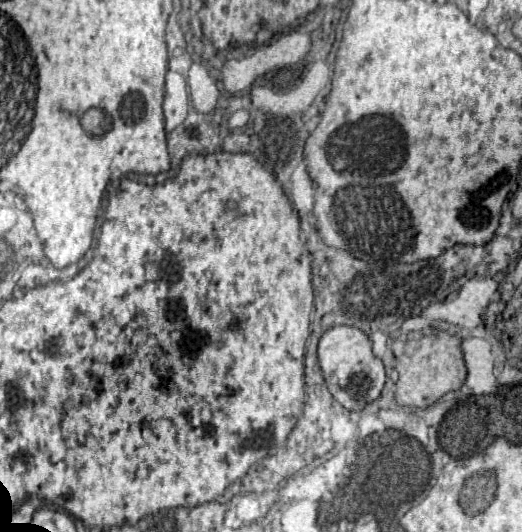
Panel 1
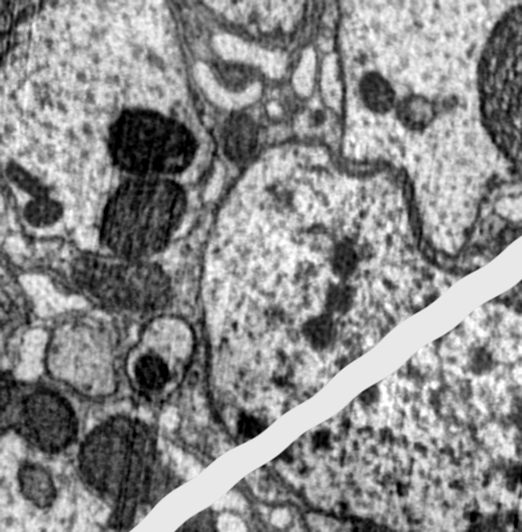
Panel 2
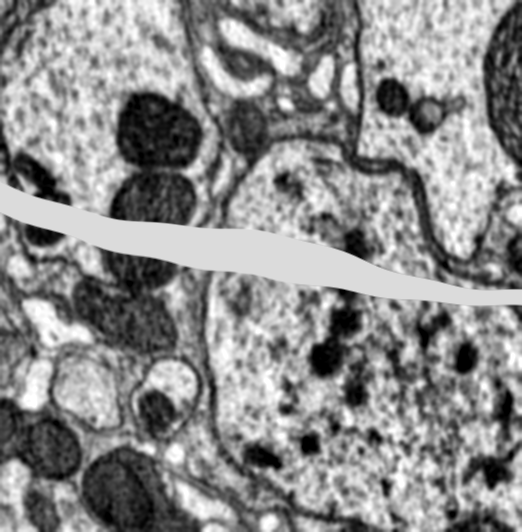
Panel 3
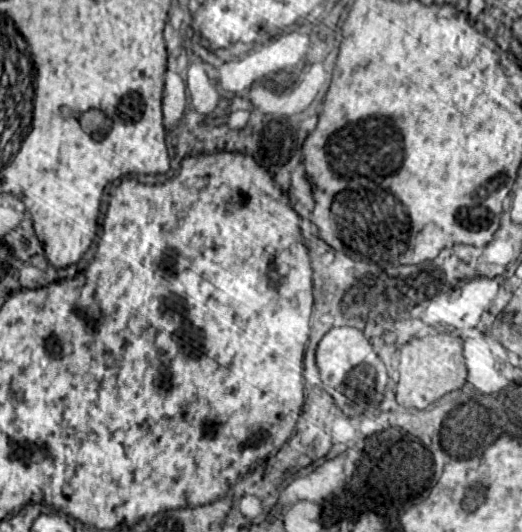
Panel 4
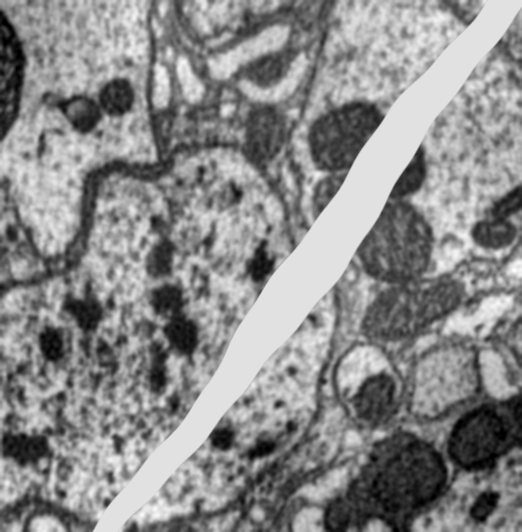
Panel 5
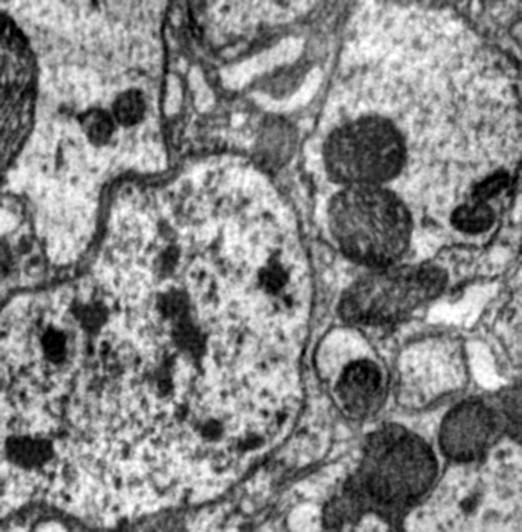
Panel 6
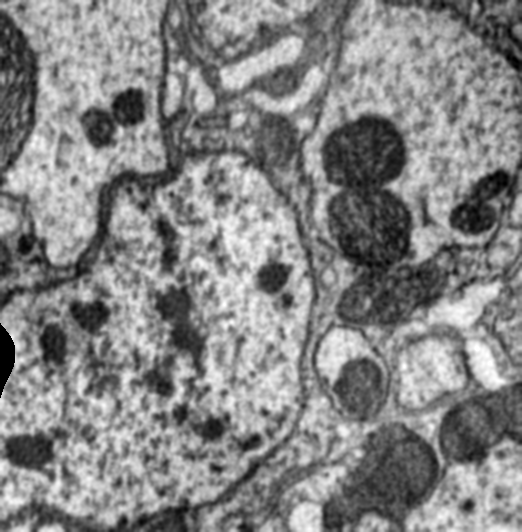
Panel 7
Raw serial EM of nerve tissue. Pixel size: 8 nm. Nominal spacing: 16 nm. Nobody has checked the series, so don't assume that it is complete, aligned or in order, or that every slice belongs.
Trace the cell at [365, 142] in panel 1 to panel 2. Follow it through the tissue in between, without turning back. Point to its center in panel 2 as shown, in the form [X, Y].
[96, 137]

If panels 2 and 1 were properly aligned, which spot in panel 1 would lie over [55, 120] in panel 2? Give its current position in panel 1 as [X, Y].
[458, 129]

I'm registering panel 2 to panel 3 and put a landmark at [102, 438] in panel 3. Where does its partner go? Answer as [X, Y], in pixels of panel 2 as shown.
[97, 407]

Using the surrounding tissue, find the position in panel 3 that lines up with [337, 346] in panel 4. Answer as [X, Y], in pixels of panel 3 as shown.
[178, 377]

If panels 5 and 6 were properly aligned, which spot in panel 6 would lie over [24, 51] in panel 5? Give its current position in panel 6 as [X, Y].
[38, 62]

